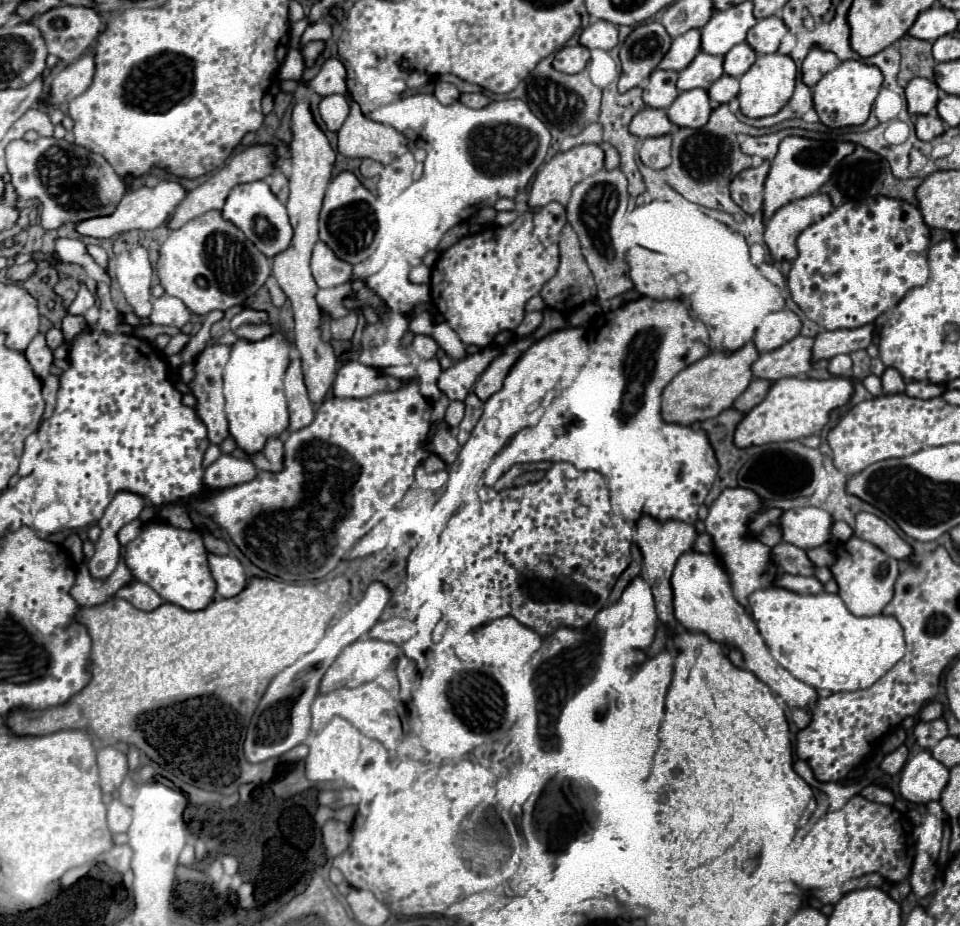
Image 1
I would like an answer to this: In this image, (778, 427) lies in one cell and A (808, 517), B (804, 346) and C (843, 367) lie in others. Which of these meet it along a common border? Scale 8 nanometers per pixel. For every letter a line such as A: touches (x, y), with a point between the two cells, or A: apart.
A: apart
B: touches (789, 376)
C: touches (841, 375)

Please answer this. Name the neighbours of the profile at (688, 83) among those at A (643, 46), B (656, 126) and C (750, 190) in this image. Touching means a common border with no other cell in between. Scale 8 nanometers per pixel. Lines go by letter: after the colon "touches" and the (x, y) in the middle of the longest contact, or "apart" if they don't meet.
A: apart
B: apart
C: apart

